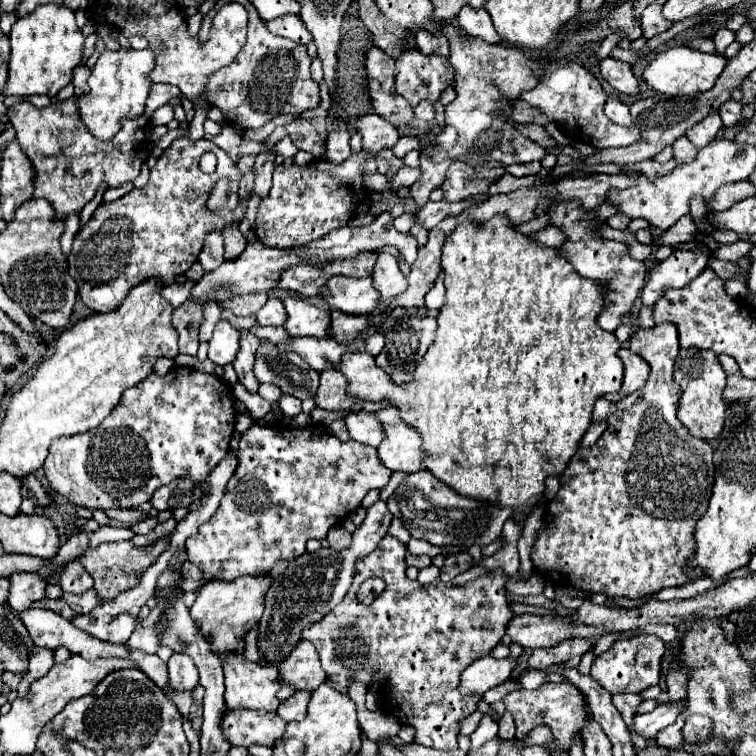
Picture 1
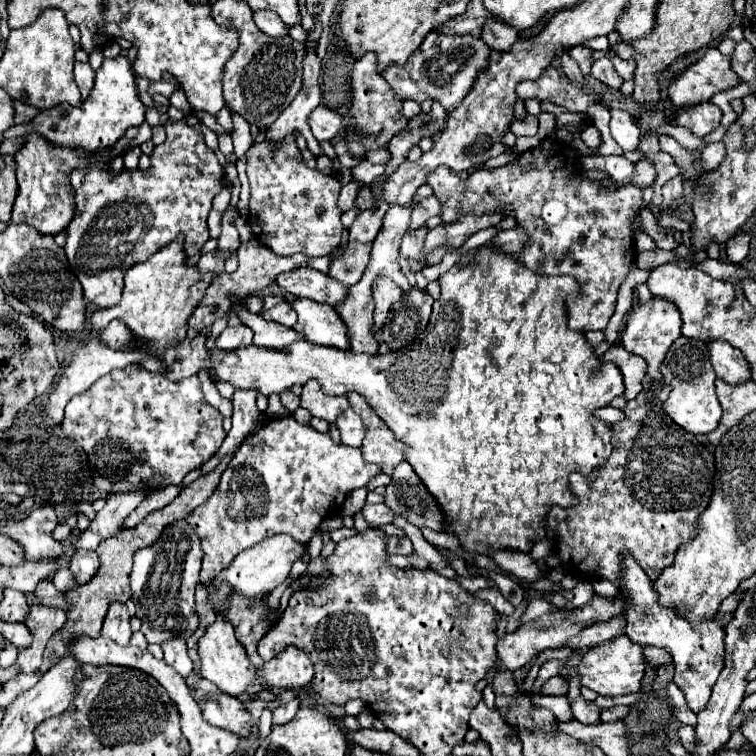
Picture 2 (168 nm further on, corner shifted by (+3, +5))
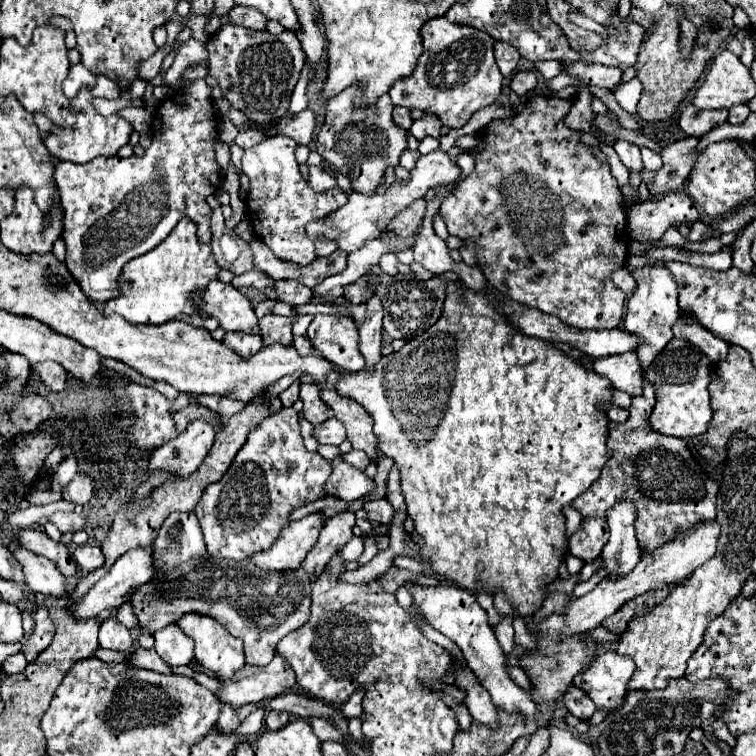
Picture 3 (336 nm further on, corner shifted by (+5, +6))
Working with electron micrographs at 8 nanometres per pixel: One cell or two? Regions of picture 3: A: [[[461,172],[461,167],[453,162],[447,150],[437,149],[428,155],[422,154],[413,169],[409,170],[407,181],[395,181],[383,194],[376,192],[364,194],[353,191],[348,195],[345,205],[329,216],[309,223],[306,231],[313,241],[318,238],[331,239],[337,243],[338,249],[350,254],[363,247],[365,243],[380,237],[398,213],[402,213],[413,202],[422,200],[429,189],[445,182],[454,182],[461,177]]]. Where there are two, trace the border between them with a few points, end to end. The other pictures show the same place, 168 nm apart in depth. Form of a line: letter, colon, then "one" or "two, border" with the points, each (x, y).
A: one

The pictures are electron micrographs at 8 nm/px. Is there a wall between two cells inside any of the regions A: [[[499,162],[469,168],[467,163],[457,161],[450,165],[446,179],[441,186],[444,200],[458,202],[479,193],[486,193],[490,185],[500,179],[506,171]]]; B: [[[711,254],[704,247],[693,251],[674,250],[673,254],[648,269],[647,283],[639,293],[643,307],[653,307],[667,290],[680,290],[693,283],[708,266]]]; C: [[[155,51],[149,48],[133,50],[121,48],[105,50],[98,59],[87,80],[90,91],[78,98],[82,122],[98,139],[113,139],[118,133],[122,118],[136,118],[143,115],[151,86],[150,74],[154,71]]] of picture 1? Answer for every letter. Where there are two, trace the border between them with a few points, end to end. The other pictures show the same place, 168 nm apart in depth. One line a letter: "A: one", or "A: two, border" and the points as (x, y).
A: one
B: one
C: one

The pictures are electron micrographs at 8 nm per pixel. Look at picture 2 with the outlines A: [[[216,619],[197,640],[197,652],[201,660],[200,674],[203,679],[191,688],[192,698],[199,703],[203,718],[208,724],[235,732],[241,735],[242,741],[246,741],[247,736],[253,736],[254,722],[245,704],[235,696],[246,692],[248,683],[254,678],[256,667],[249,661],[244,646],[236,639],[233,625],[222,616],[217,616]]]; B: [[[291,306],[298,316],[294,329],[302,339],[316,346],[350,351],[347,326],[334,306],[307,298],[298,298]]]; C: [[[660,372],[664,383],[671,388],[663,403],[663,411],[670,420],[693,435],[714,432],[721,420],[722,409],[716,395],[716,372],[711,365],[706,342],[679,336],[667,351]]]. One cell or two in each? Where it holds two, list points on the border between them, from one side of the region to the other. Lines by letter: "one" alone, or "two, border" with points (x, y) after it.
A: two, border (203, 679), (212, 681), (224, 693), (234, 697)
B: one
C: one

